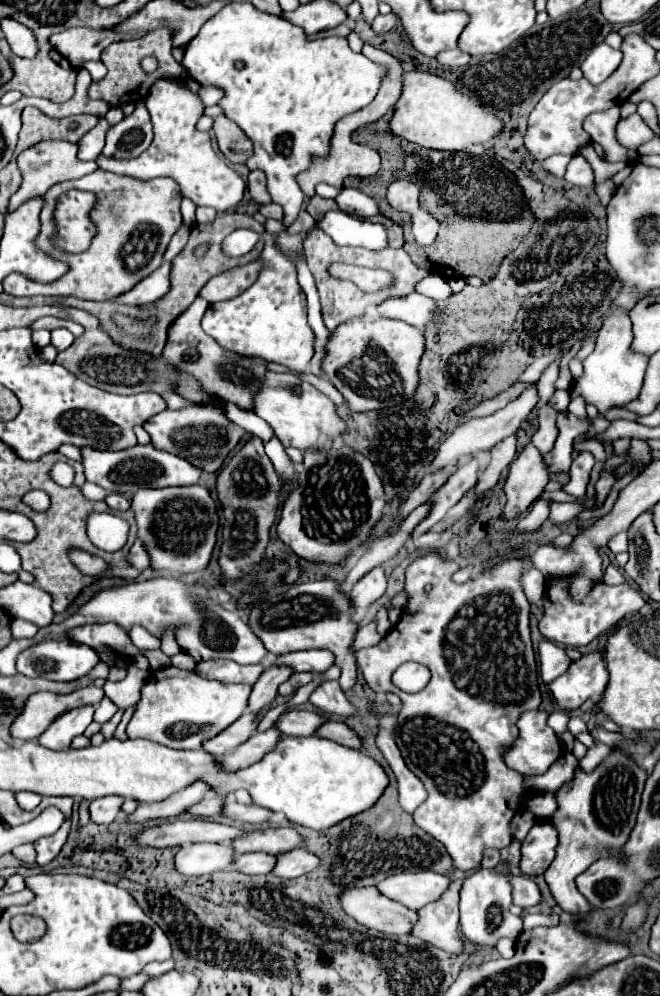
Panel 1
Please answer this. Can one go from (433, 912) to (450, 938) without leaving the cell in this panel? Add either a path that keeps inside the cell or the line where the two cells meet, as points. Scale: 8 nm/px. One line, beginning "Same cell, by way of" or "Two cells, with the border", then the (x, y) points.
Same cell, by way of (436, 926)

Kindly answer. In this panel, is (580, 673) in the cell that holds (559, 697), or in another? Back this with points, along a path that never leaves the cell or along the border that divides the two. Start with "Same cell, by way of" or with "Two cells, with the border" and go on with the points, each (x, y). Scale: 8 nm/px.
Same cell, by way of (572, 685)

